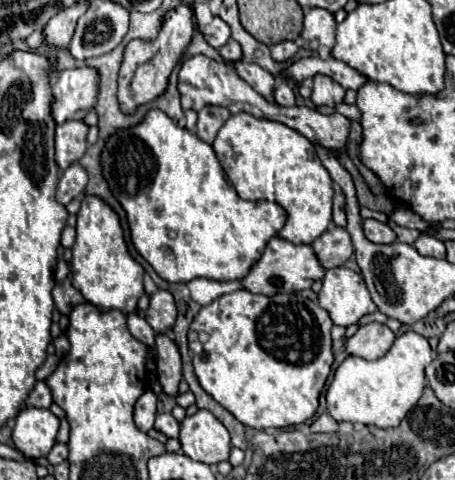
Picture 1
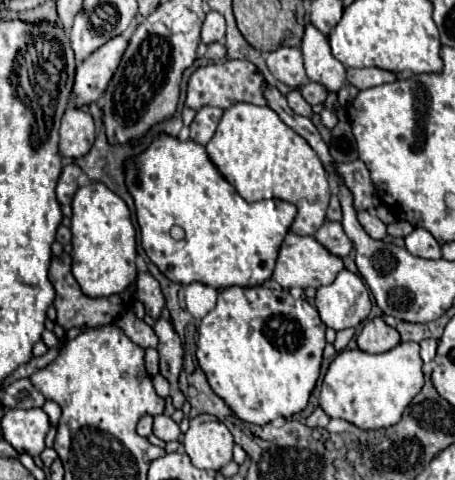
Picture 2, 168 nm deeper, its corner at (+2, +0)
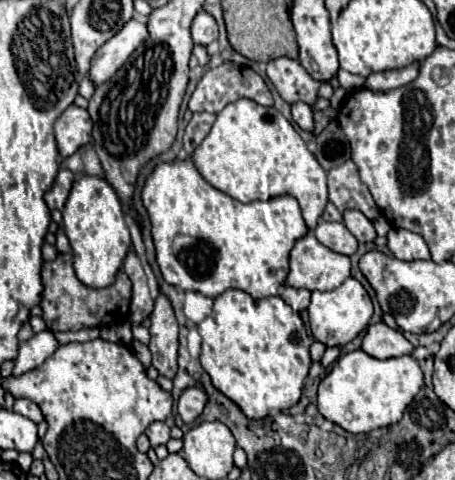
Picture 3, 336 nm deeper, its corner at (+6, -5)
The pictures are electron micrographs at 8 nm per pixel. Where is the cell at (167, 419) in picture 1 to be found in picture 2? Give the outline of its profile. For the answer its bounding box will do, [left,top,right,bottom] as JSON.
[154,415,180,441]

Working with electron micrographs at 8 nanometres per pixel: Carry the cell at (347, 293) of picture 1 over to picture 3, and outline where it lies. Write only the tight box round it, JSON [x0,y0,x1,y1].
[308,278,372,346]

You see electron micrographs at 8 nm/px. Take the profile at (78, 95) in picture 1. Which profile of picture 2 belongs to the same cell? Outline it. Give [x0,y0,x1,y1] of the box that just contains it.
[72,35,128,107]

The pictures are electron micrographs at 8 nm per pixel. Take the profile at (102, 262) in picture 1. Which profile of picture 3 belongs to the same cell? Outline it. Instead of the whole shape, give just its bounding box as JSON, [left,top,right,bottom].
[62,176,130,288]

